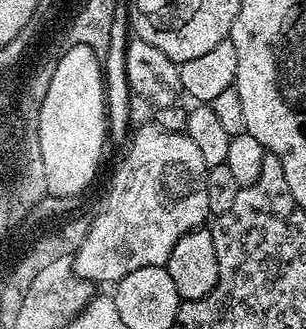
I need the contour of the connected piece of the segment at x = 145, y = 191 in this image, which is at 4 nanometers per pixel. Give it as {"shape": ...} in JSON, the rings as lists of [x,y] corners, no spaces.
{"shape":[[[157,124],[149,125],[133,131],[134,143],[123,156],[122,163],[110,182],[106,203],[103,204],[102,211],[92,218],[83,243],[72,255],[72,269],[83,282],[117,284],[130,272],[145,266],[165,267],[176,240],[180,240],[180,236],[184,236],[189,230],[199,229],[207,221],[204,179],[208,167],[200,156],[200,148],[192,144],[185,132],[164,130]]]}

